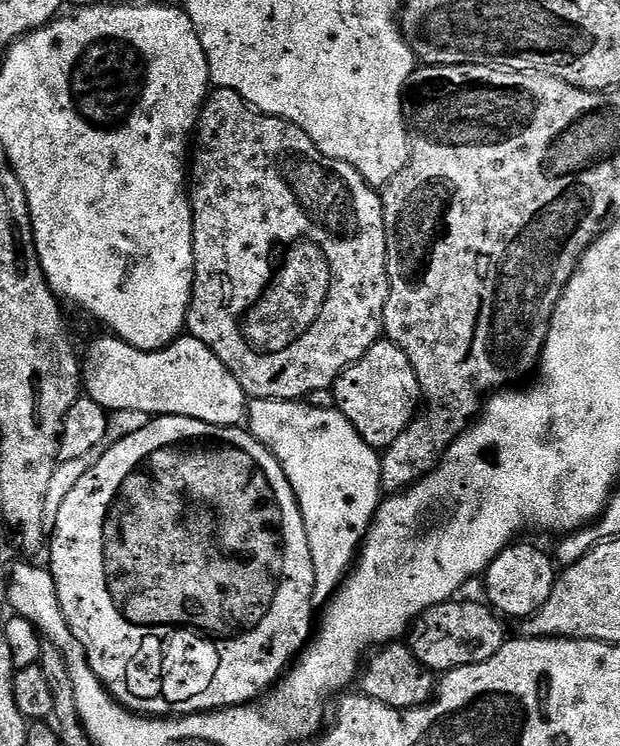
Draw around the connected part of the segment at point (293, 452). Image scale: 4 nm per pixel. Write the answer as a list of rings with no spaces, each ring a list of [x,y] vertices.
[[[252,400],[247,405],[247,415],[276,416],[276,433],[266,440],[272,455],[282,466],[286,478],[300,504],[302,522],[306,526],[306,538],[310,542],[310,558],[314,562],[314,597],[317,601],[331,601],[336,595],[344,577],[352,571],[354,561],[363,545],[365,536],[376,510],[382,503],[380,487],[381,453],[372,448],[350,426],[350,422],[335,407],[320,409],[308,402],[287,400]]]

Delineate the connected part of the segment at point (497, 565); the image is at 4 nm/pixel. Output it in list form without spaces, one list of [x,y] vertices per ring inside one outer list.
[[[513,542],[502,549],[482,577],[484,588],[488,591],[487,603],[501,617],[513,616],[513,621],[516,622],[532,616],[542,610],[542,606],[546,606],[546,598],[550,598],[550,590],[554,590],[558,575],[557,565],[549,553],[548,557],[542,549],[520,543]]]

